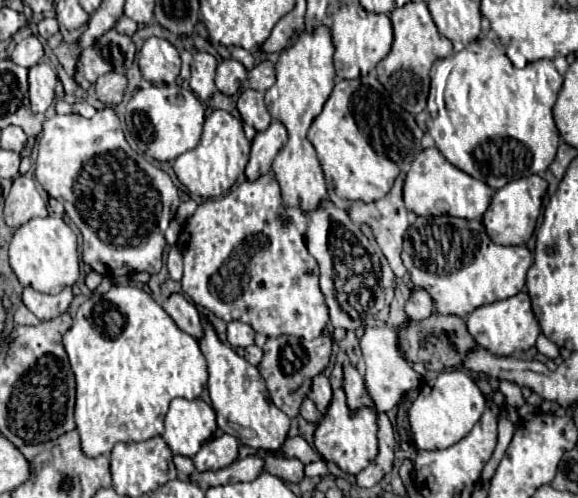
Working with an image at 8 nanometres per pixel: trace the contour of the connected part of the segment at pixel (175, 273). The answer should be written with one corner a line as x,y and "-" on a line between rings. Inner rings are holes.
171,246
169,254
167,254
167,270
169,270
171,280
181,280
181,276
183,276
183,260
181,260
181,252
175,246

